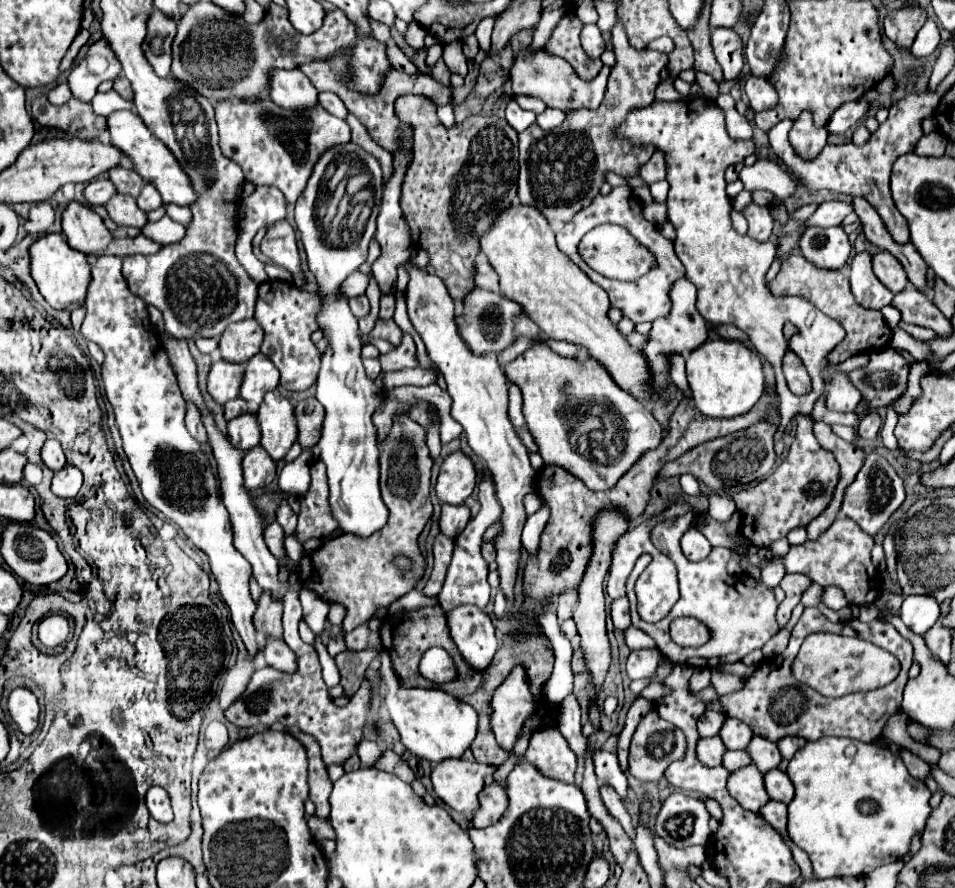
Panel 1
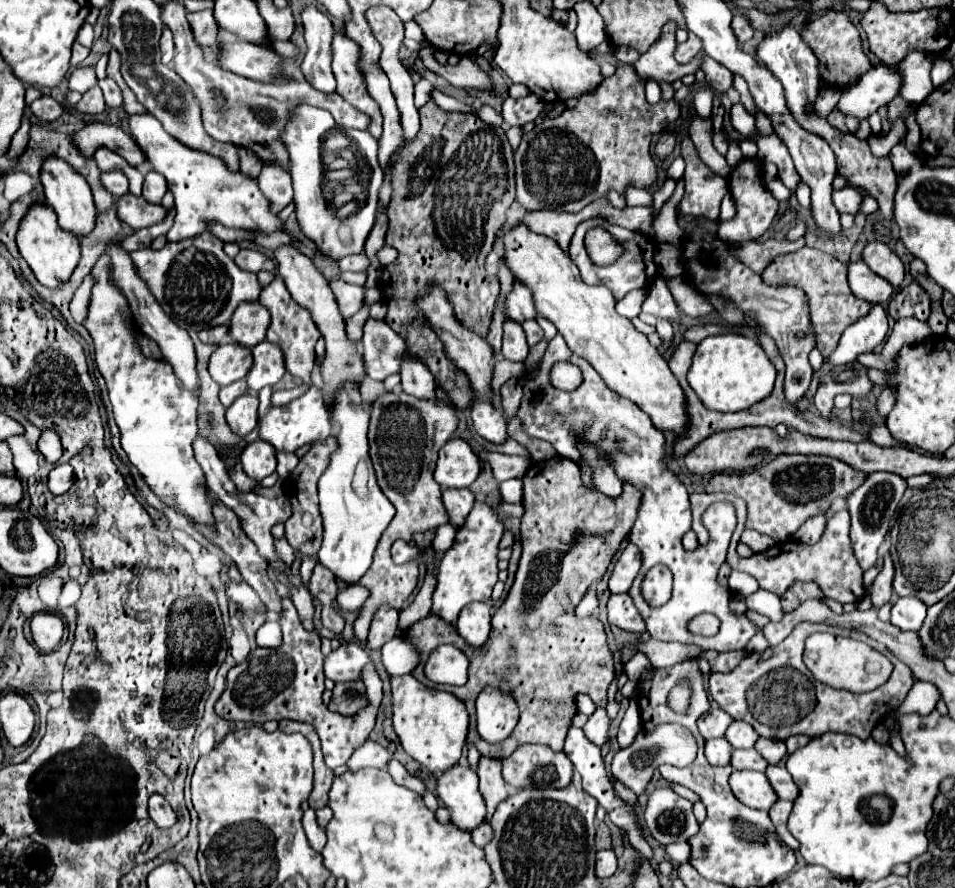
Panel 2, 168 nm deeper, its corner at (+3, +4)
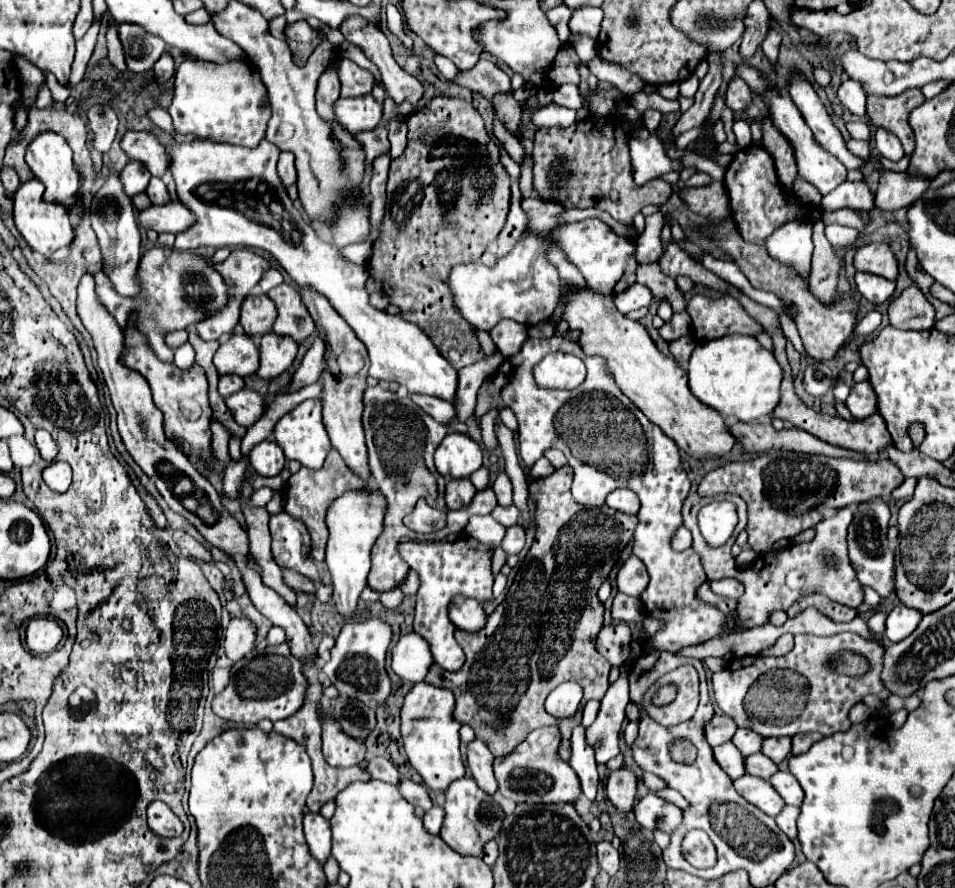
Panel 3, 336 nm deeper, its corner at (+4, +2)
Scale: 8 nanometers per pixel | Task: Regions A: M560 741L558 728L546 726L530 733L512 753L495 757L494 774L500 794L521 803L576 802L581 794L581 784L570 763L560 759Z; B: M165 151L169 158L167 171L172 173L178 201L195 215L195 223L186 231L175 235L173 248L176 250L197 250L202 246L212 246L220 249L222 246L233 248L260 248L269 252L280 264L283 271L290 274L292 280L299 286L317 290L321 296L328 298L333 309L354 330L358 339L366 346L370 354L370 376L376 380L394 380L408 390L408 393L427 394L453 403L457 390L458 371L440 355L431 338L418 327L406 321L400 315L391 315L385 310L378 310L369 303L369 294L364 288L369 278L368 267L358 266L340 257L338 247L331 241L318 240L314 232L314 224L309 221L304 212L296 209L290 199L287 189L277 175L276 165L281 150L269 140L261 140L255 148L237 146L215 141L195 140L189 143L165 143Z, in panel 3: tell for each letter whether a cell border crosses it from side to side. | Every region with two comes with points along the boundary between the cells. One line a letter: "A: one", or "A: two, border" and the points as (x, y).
A: one
B: one

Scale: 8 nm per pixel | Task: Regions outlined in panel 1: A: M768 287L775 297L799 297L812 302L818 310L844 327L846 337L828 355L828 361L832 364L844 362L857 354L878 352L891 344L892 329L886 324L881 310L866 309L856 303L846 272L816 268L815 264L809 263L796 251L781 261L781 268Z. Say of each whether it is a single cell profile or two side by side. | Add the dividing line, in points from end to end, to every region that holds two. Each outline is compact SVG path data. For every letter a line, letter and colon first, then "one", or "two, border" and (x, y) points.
A: one

